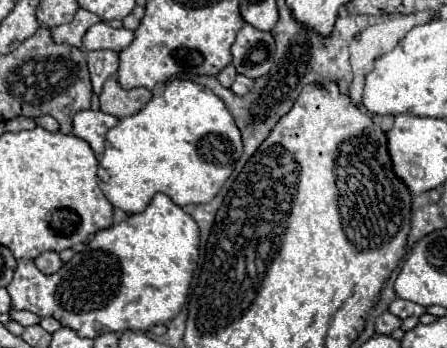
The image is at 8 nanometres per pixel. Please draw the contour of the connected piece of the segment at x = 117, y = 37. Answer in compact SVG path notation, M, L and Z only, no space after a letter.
M97 22L83 36L85 50L113 50L121 52L133 42L133 32L127 28L111 28L105 22Z

